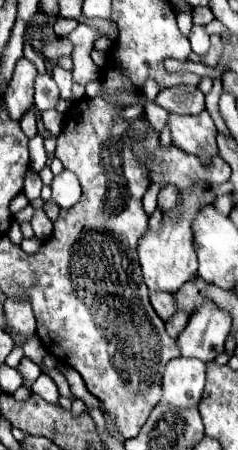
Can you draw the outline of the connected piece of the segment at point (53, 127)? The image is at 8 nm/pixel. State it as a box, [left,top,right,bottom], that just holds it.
[41,110,63,136]

